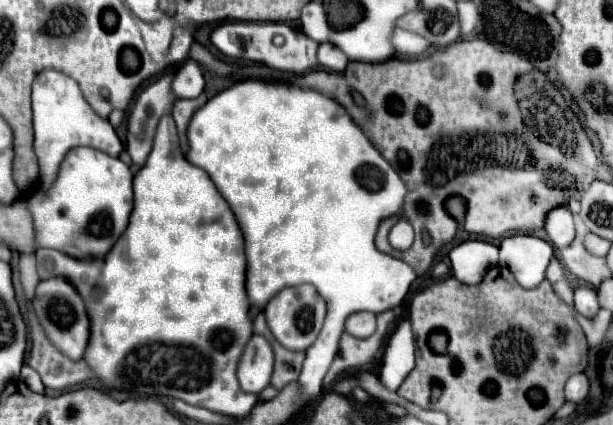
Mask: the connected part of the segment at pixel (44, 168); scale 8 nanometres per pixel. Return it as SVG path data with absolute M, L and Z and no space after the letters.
M41 71L33 81L33 133L35 133L35 155L41 169L41 183L45 189L57 179L59 165L67 151L73 147L93 147L117 157L124 146L111 123L99 117L85 101L79 85L61 71Z

